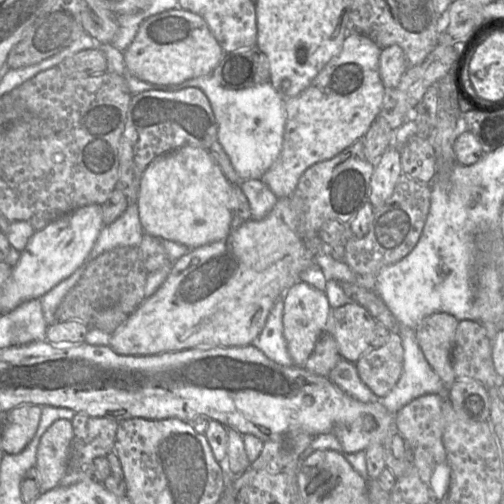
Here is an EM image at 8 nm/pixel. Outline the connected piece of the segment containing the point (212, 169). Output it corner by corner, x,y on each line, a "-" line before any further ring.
184,146
155,158
144,171
137,198
145,233
195,249
225,239
234,213
233,184
208,150

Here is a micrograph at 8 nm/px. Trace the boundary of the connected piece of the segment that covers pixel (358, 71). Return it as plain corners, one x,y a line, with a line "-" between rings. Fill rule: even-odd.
347,34
339,53
319,72
312,83
299,95
284,100
286,126
282,150
273,165
262,175
264,182
275,196
291,197
303,173
312,165
329,160
361,140
379,116
387,89
379,74
379,57
382,49
362,34

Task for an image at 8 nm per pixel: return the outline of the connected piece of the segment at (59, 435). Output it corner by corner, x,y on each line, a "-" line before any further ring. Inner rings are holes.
67,419
55,421
42,435
35,465
41,493
59,486
66,471
72,439
72,422

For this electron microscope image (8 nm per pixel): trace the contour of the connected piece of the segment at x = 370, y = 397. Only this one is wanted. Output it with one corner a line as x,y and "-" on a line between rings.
341,359
328,378
343,392
360,402
371,403
379,400
360,379
355,363

